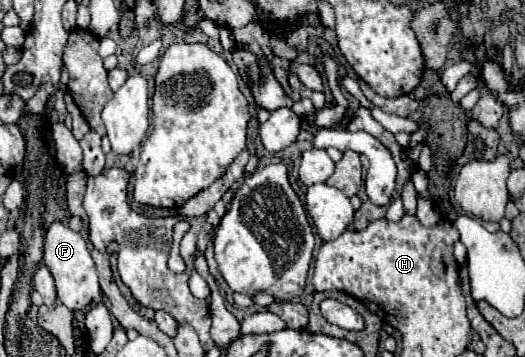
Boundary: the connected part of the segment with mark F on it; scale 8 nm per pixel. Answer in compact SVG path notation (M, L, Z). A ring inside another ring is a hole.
M54 221L44 235L44 263L56 281L58 299L68 309L72 309L72 311L84 309L86 305L90 305L94 301L96 295L98 295L98 299L102 297L100 285L98 285L98 275L96 275L90 251L86 247L86 241L82 239L80 233L72 231L68 225L64 225L60 221Z

